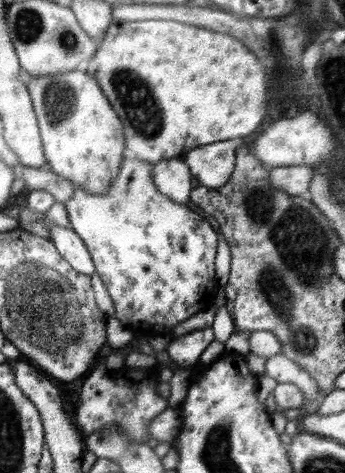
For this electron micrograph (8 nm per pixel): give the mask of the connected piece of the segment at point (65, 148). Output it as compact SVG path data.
M84 67L74 71L31 77L27 86L41 133L47 168L83 187L92 195L104 195L115 182L125 147L124 128L106 95Z

